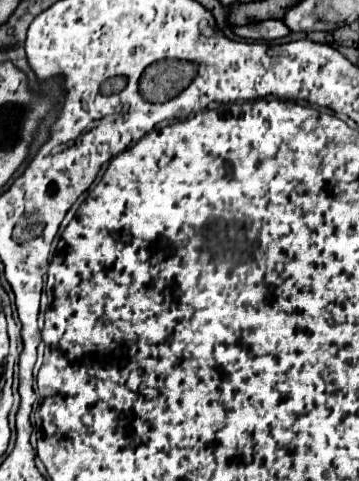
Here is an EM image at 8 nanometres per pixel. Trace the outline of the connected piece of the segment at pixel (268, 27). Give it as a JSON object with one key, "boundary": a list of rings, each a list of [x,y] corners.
{"boundary":[[[261,20],[257,24],[247,24],[247,26],[237,26],[235,34],[241,38],[251,38],[251,40],[273,40],[273,38],[283,38],[291,30],[283,24],[283,20]]]}

